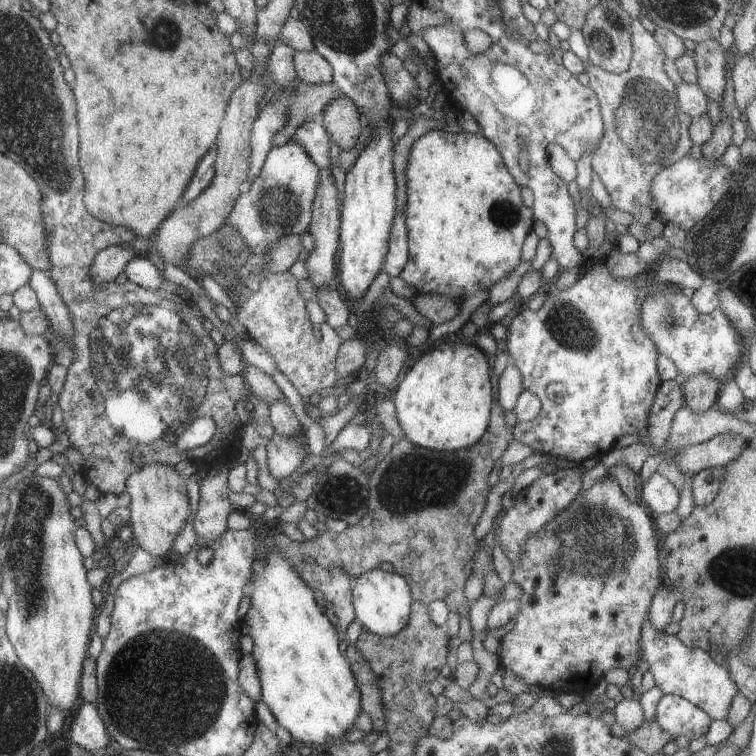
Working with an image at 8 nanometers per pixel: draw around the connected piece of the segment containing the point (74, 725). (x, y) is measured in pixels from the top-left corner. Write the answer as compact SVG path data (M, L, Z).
M80 701L69 725L69 740L83 750L99 750L109 746L109 735L94 704Z

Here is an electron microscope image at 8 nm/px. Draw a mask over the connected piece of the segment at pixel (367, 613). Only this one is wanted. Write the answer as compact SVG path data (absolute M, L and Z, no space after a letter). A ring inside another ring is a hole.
M376 567L351 579L350 585L355 619L363 629L372 632L376 637L385 638L385 636L393 636L395 632L407 626L412 600L409 586L400 574Z

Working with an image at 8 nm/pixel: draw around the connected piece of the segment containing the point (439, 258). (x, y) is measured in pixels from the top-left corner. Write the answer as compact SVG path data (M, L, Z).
M437 129L422 134L409 148L405 184L409 258L398 277L409 288L414 288L416 294L441 294L453 301L464 300L479 290L489 291L497 280L509 276L519 264L523 240L535 221L532 208L525 206L501 155L483 135Z

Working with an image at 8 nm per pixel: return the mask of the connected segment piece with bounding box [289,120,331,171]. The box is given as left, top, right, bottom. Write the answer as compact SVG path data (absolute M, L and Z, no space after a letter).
M305 121L303 124L299 124L289 140L299 144L317 168L331 170L331 160L329 160L330 136L320 121Z

